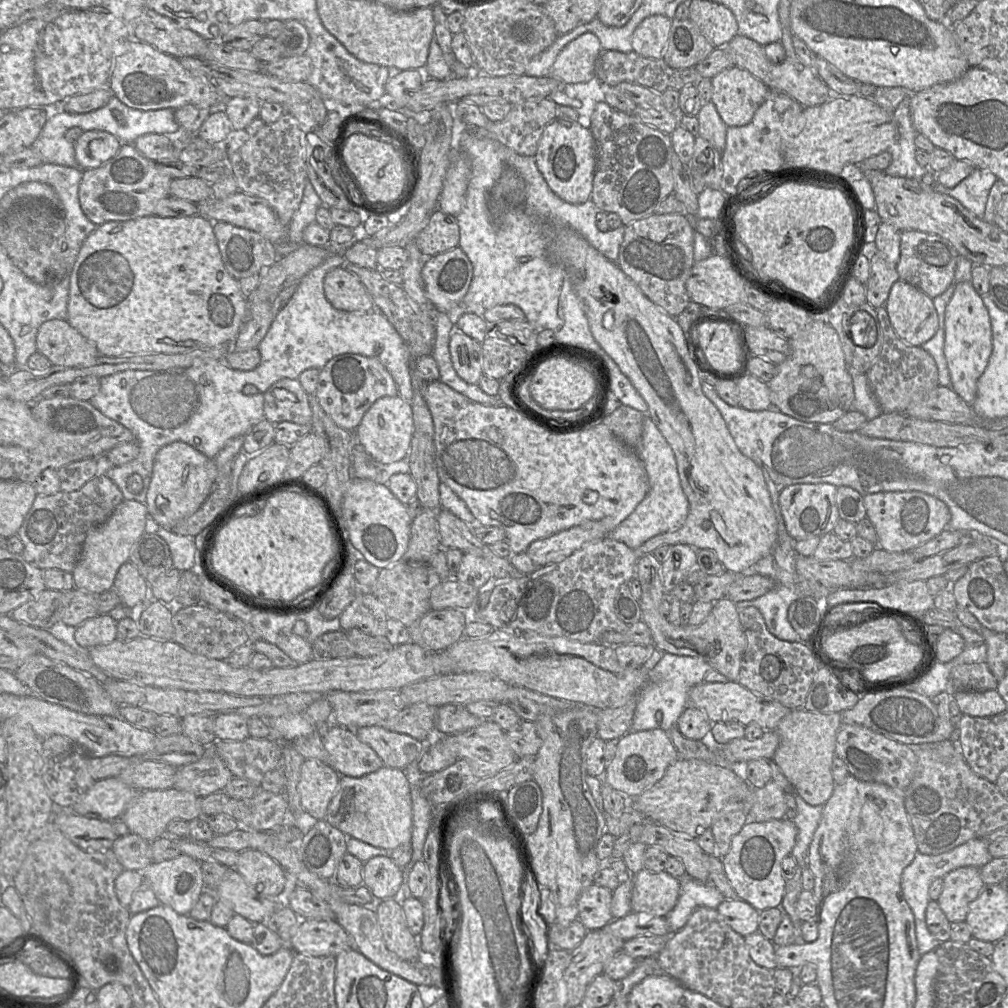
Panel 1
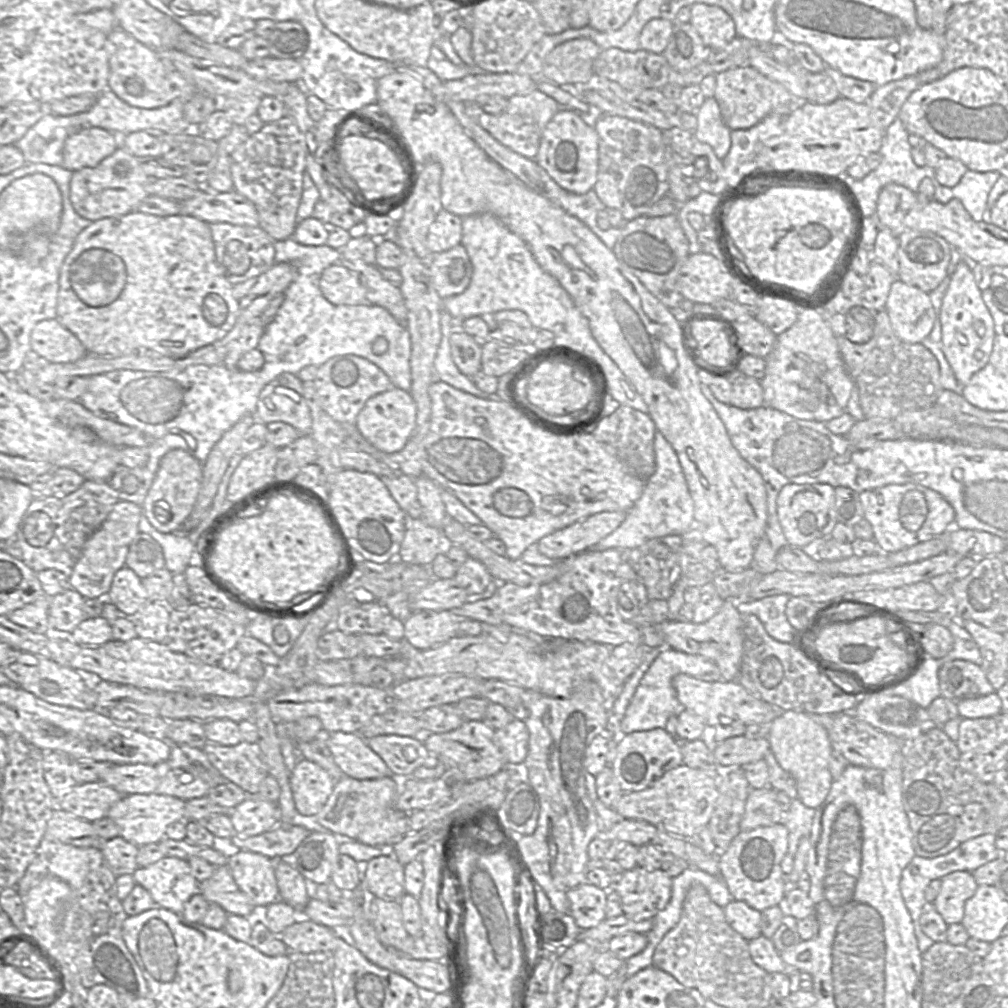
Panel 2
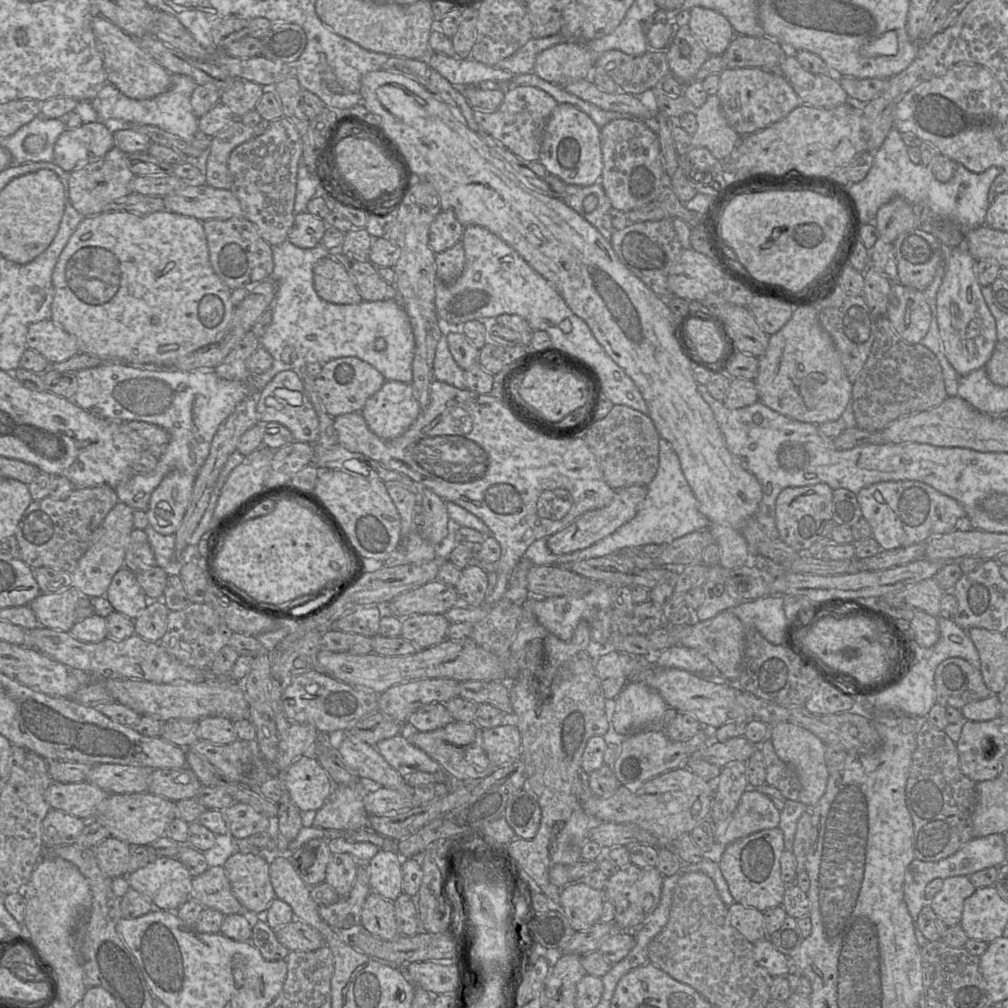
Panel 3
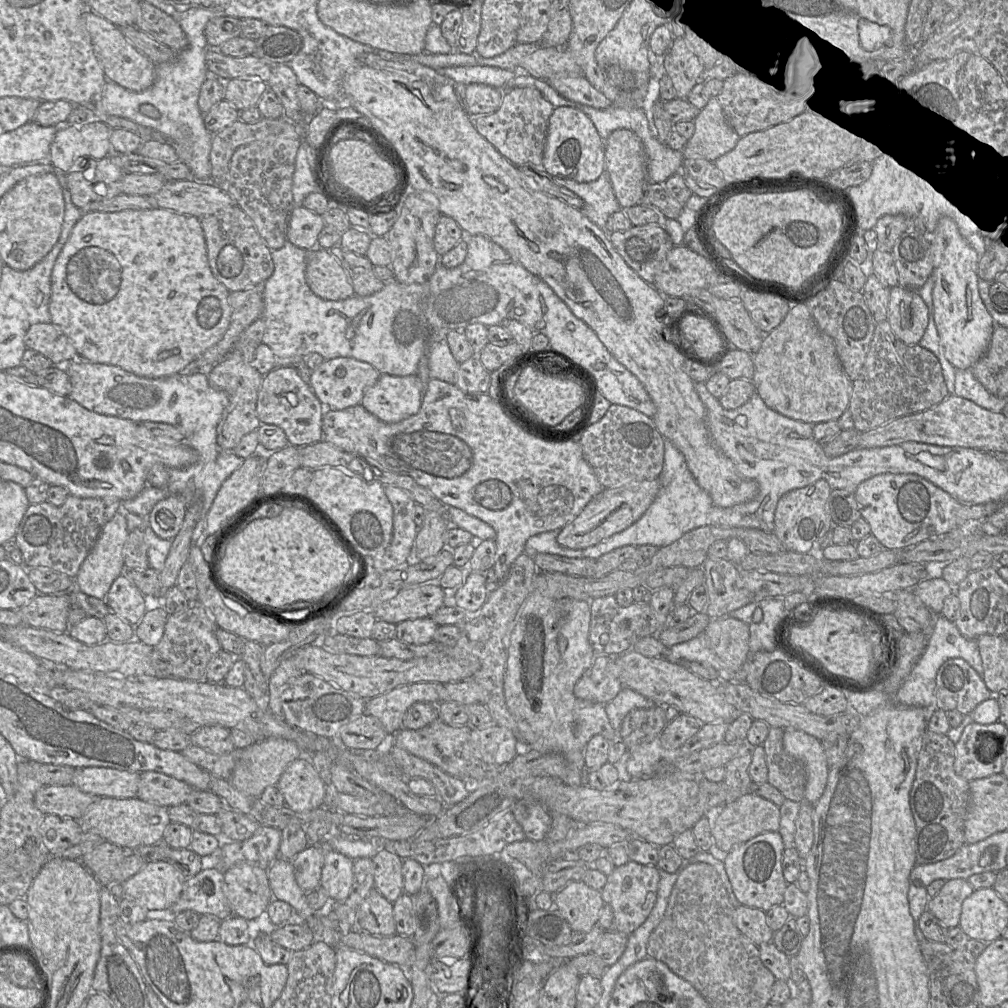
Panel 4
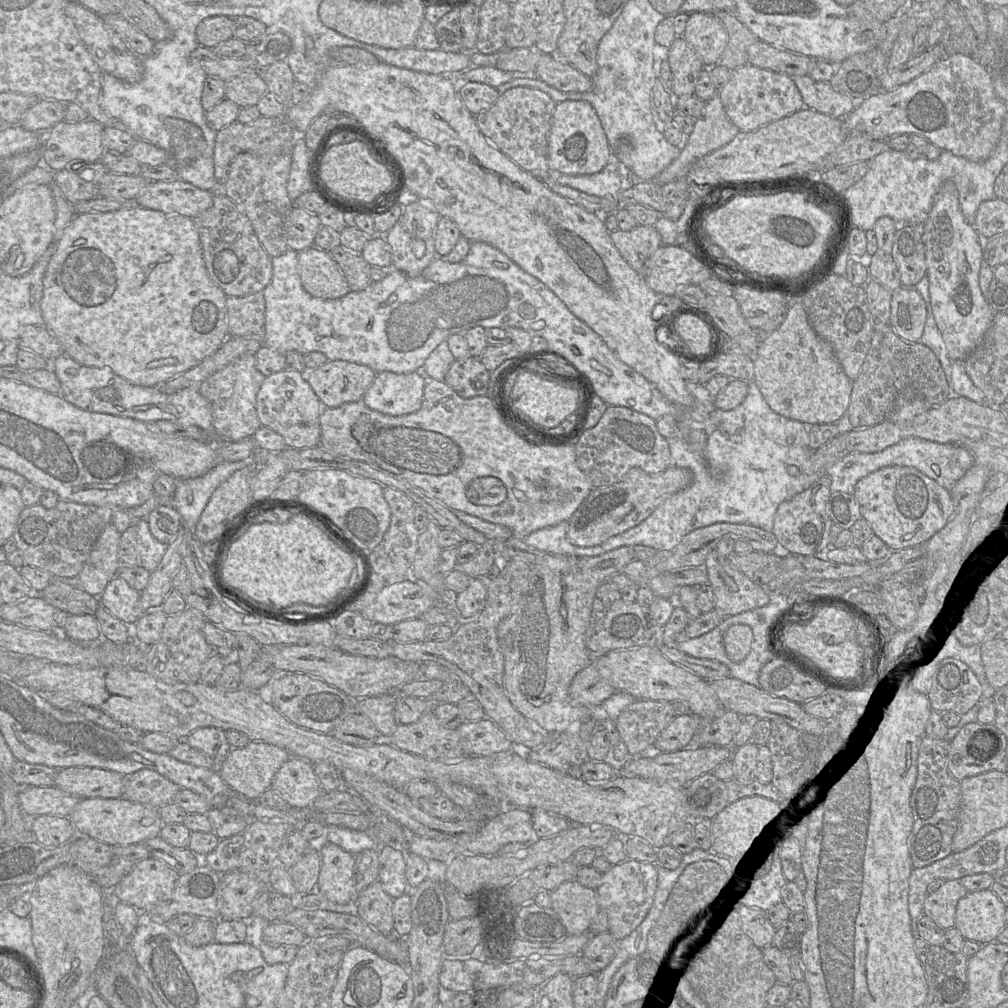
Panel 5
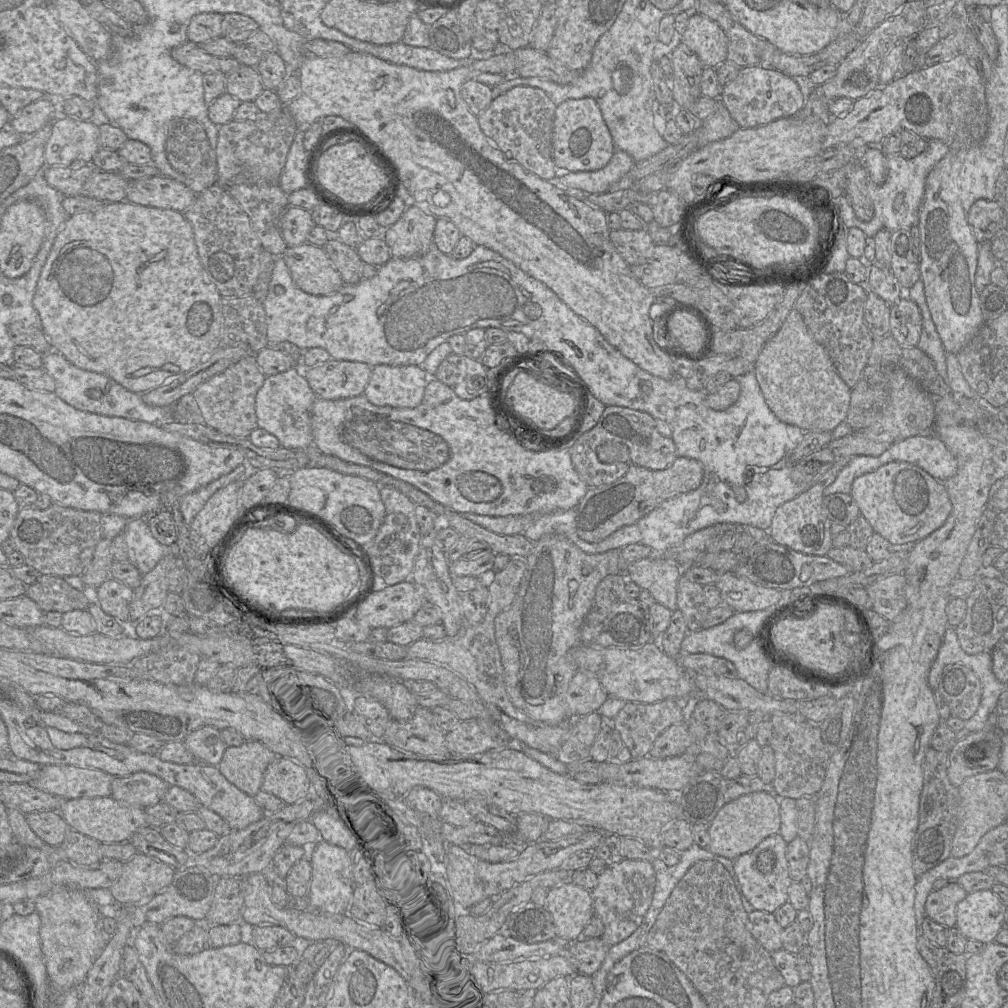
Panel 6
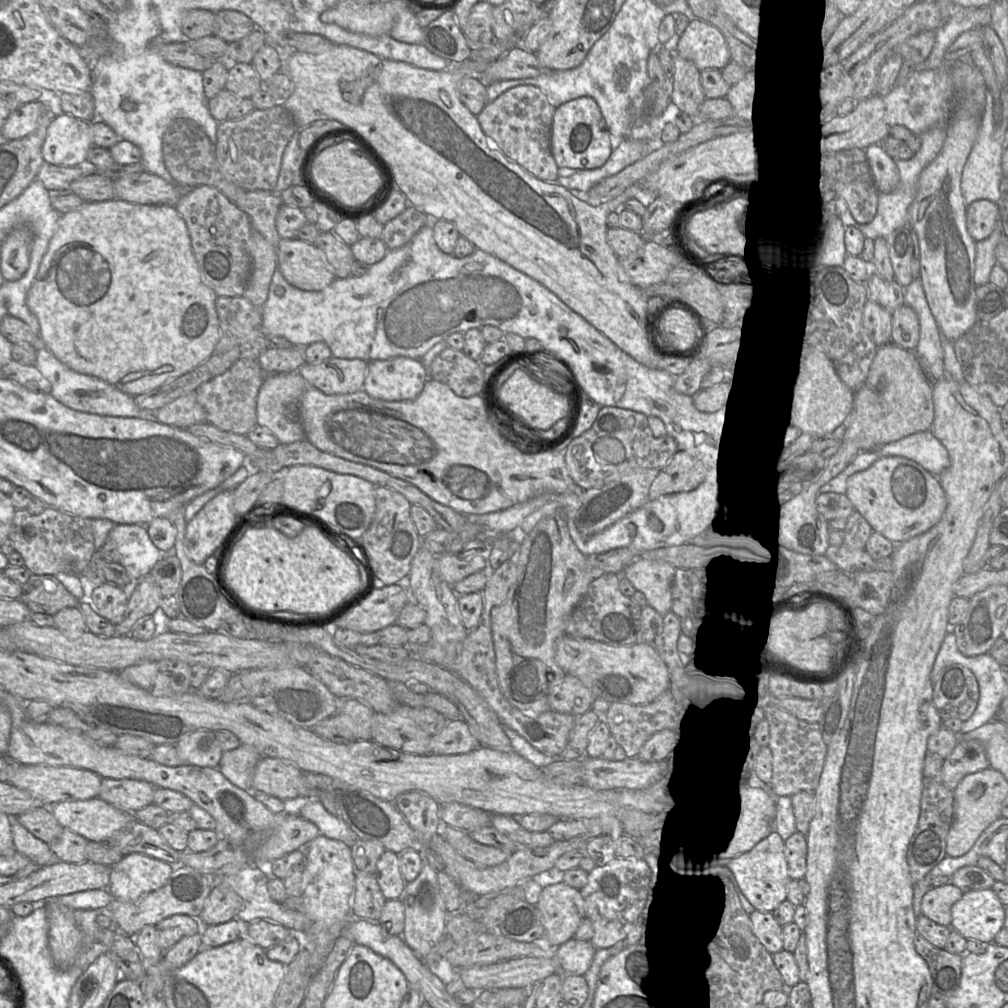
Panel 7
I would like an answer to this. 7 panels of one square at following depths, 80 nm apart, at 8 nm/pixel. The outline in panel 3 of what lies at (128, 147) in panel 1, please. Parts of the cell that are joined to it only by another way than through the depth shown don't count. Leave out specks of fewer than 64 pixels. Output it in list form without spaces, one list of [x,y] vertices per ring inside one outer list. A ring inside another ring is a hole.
[[[114,146],[102,158],[89,163],[82,163],[70,173],[69,197],[72,206],[83,216],[93,216],[105,211],[111,202],[131,192],[131,180],[134,174],[127,163],[127,154]]]

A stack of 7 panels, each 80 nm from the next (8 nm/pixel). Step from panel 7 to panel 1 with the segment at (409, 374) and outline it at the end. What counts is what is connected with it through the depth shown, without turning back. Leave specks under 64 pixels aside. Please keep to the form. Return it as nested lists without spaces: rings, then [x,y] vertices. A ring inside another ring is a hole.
[[[400,395],[384,396],[377,399],[363,415],[354,431],[355,441],[379,466],[384,466],[407,457],[414,432],[411,402]]]

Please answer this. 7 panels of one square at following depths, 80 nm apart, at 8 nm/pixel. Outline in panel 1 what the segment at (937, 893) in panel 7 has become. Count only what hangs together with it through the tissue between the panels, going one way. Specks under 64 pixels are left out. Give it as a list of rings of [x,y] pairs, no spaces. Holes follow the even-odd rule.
[[[974,866],[957,868],[943,877],[943,890],[937,902],[950,923],[965,921],[969,904],[983,886],[980,870]]]

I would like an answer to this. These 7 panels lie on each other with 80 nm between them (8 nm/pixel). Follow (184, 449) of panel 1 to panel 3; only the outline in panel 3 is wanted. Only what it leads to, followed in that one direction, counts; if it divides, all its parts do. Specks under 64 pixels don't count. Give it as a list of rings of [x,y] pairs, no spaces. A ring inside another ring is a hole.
[[[173,470],[155,488],[146,510],[149,524],[155,531],[162,535],[176,533],[188,508],[195,478]]]

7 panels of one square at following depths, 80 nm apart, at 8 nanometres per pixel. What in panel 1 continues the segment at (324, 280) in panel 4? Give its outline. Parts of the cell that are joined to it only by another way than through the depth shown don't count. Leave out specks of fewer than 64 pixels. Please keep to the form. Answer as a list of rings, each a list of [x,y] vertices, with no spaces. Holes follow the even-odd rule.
[[[340,266],[330,270],[323,282],[324,294],[331,305],[346,312],[367,312],[374,304],[359,278]]]

